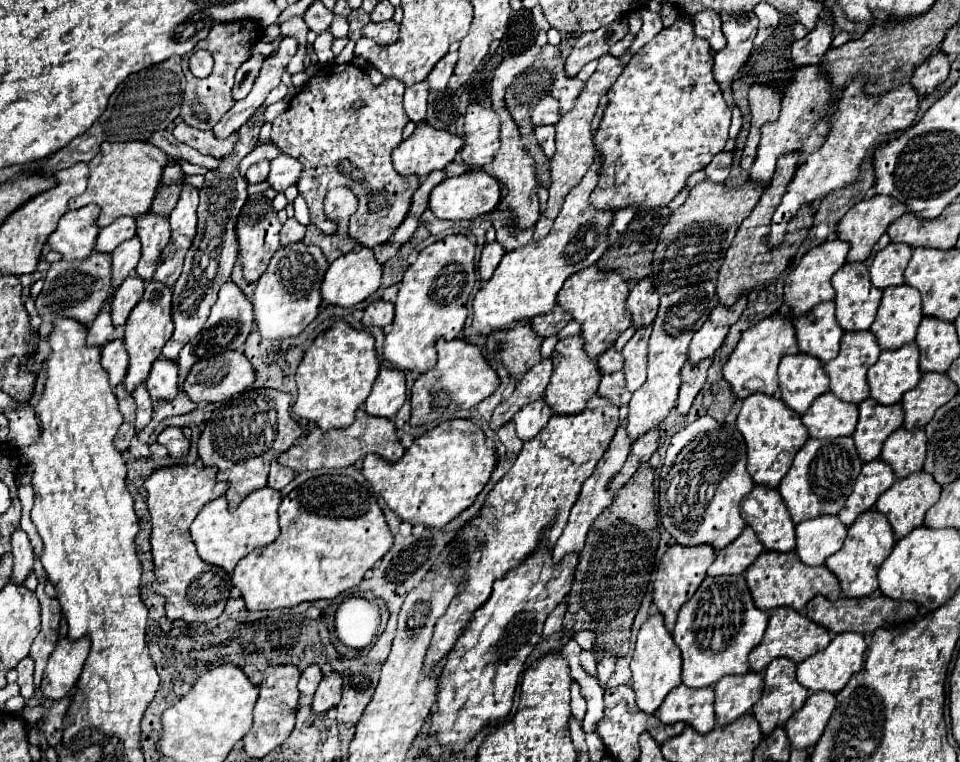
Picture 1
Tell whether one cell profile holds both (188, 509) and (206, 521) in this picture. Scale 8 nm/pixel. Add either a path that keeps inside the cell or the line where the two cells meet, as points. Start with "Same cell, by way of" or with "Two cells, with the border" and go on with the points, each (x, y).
Two cells, with the border (225, 495), (216, 500), (211, 500), (197, 514), (190, 527), (190, 535), (199, 556), (205, 562), (224, 568), (231, 575)

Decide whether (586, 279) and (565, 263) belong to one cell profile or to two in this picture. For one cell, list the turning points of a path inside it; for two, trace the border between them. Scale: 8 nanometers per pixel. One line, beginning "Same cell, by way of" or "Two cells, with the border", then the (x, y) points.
Two cells, with the border (557, 303), (557, 296), (560, 294), (565, 280), (568, 280), (571, 274), (576, 274), (585, 268), (596, 265)

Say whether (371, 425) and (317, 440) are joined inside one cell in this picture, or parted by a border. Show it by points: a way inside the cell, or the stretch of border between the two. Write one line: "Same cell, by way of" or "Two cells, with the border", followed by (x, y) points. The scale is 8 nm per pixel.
Same cell, by way of (345, 435)

